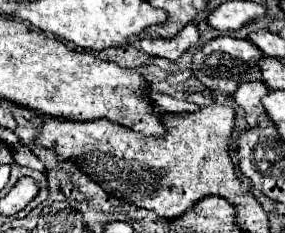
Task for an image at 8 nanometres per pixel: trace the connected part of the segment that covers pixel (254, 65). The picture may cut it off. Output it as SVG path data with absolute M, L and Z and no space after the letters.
M220 36L206 42L194 56L192 56L192 72L194 76L210 90L218 90L224 94L232 94L240 82L246 80L260 80L258 60L262 58L260 50L252 46L248 40L238 40L230 36Z

